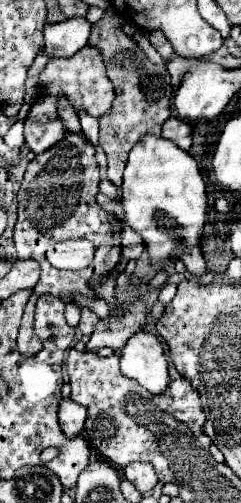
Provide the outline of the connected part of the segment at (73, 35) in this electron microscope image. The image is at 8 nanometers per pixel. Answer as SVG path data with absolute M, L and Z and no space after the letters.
M68 18L64 22L46 24L44 52L48 56L72 56L88 44L92 24L86 18Z

